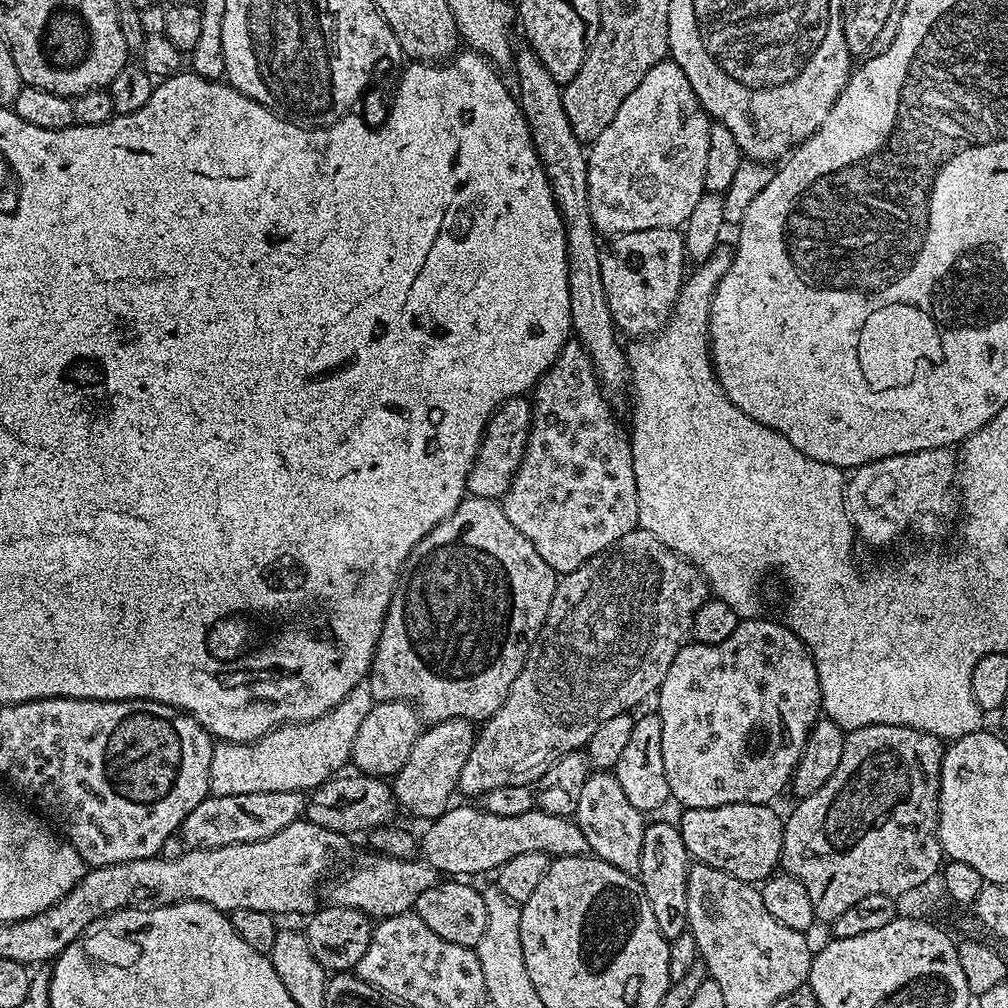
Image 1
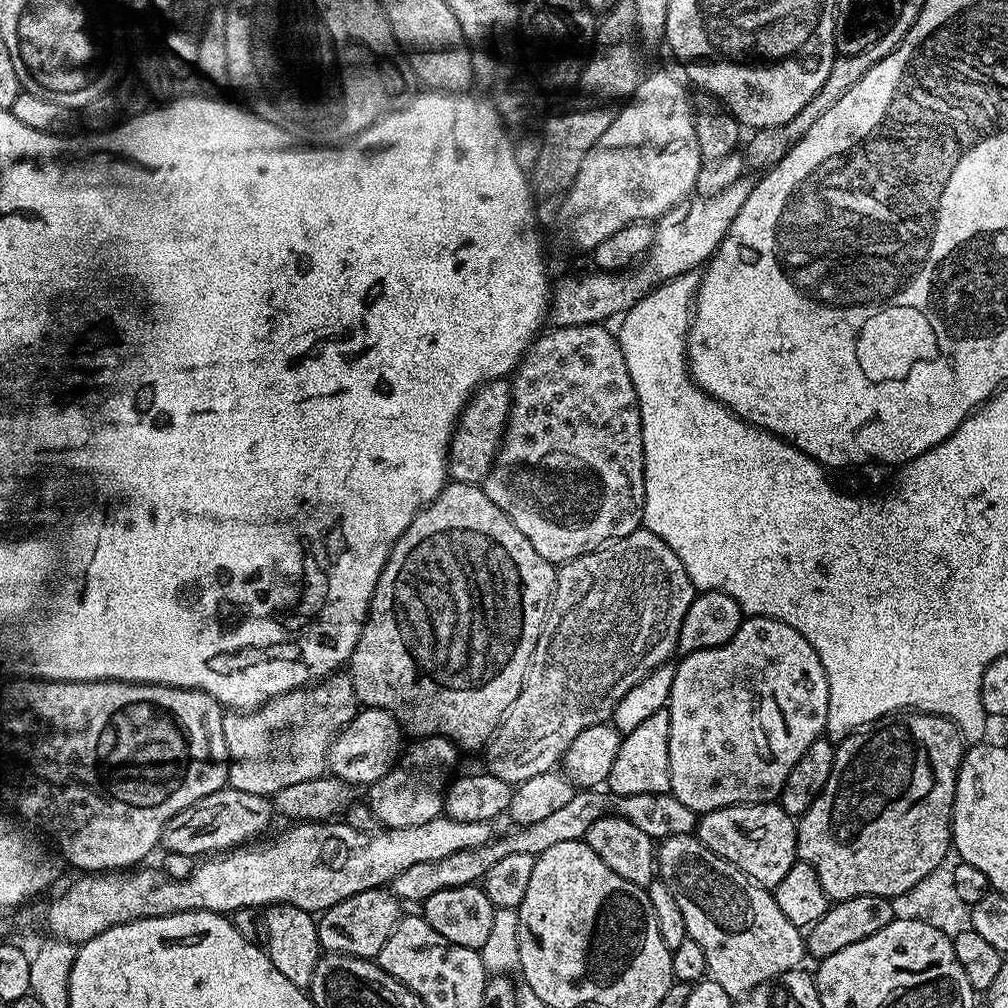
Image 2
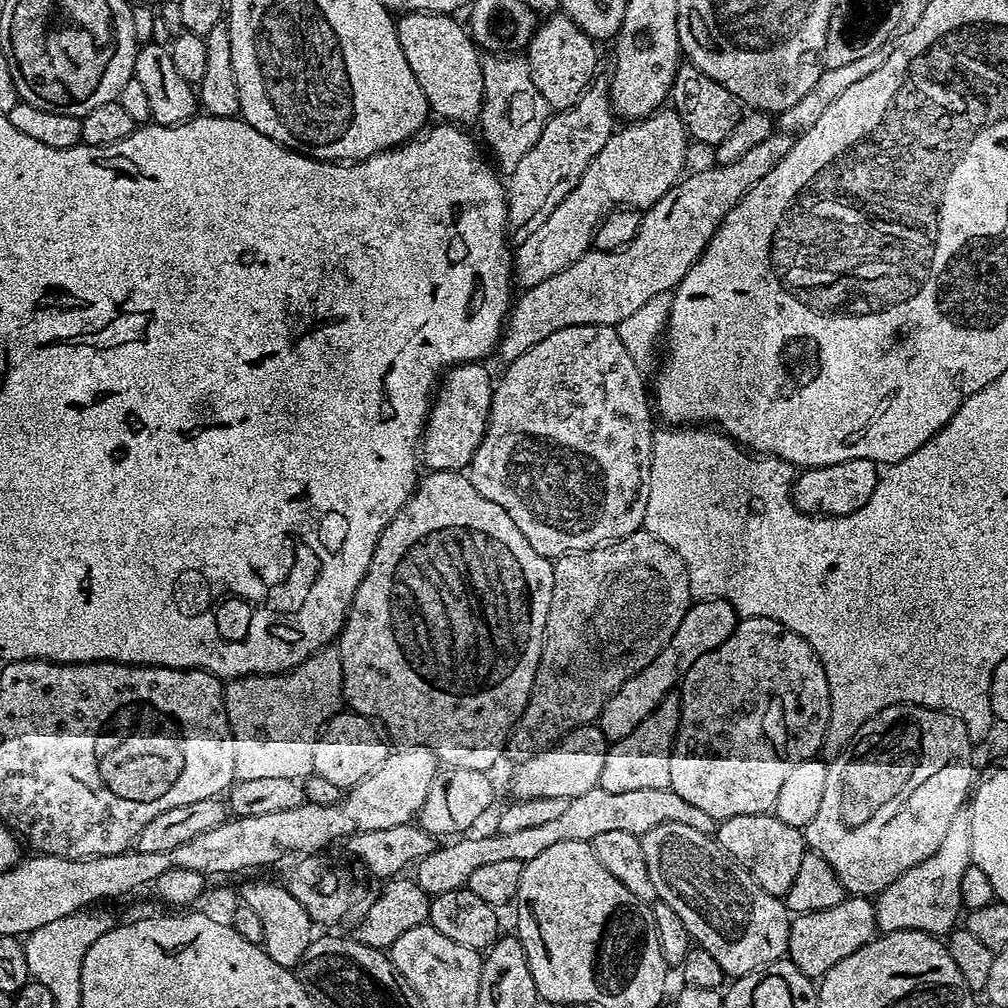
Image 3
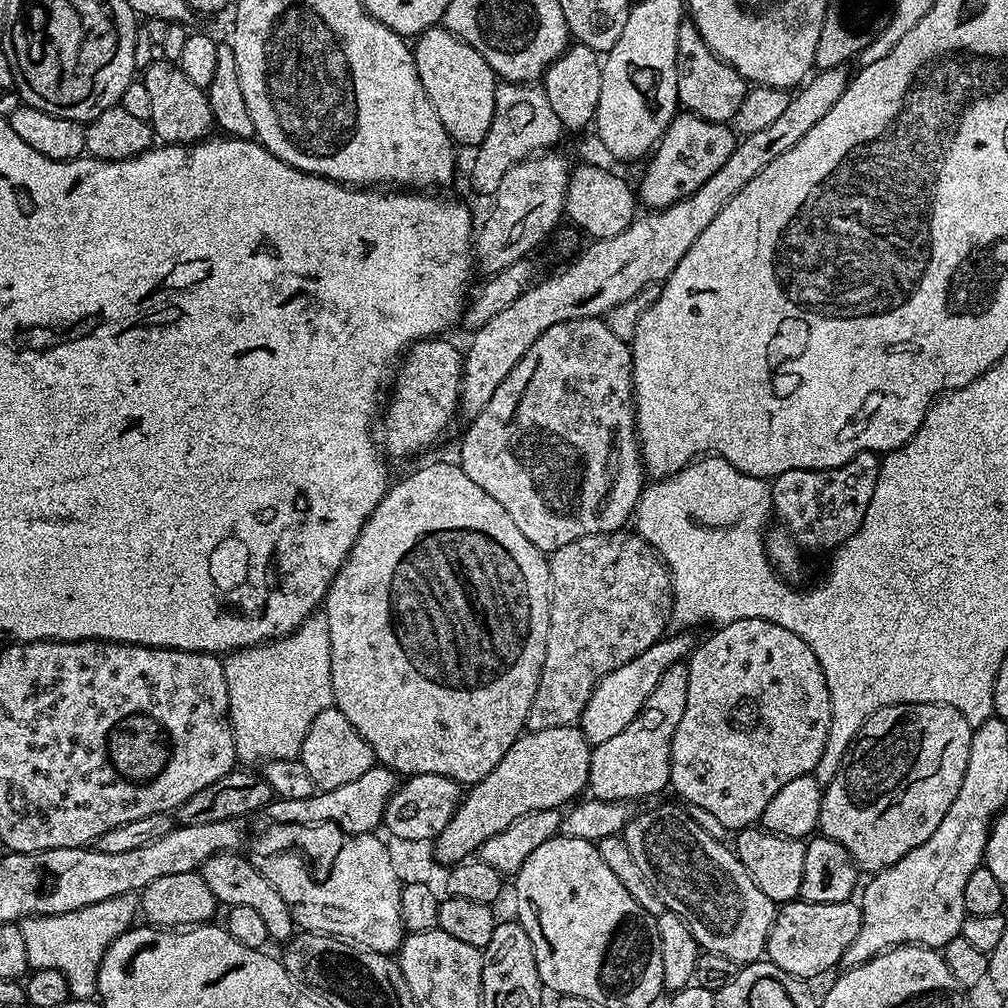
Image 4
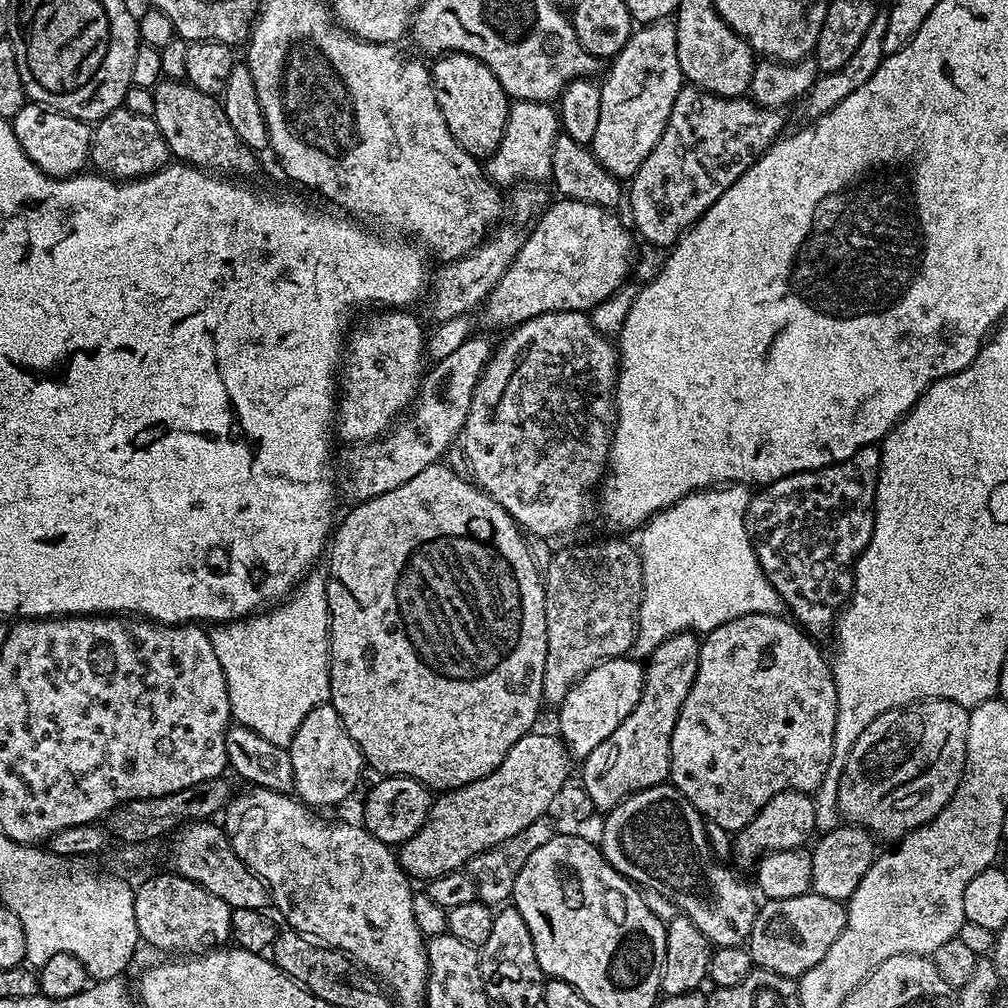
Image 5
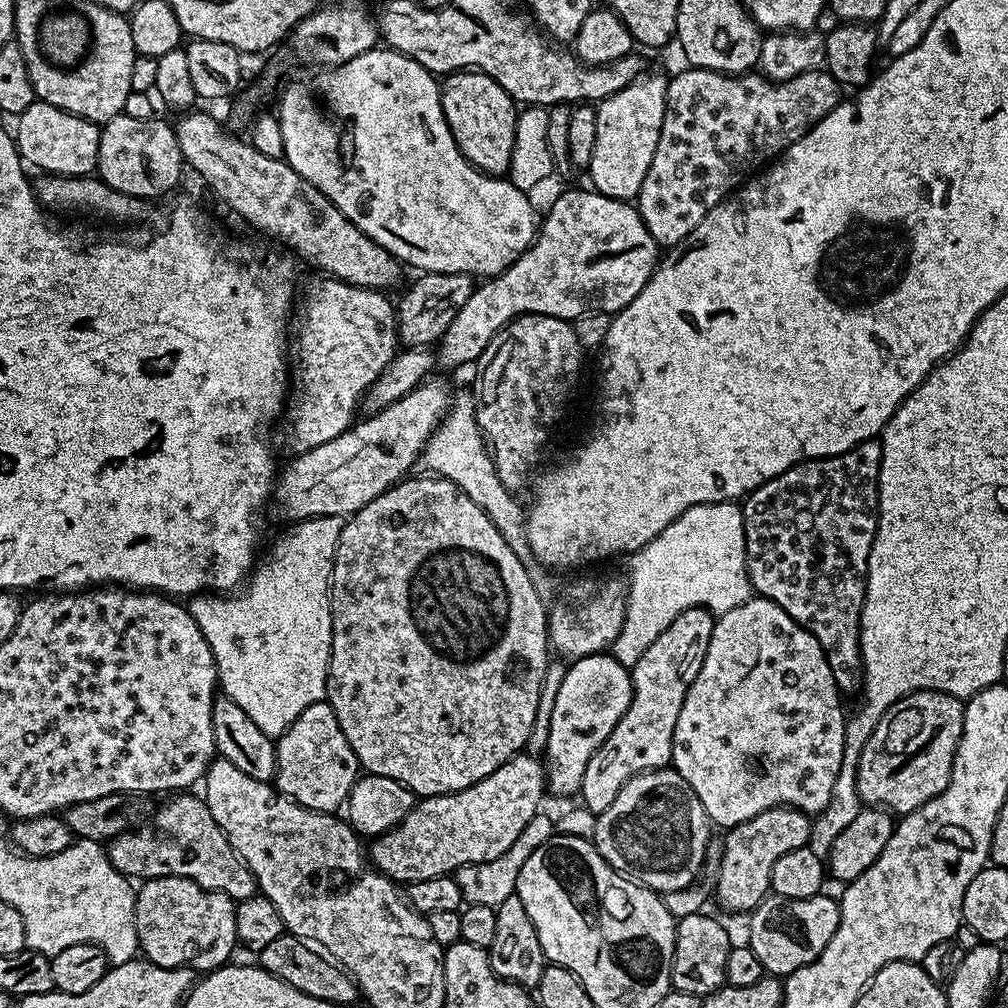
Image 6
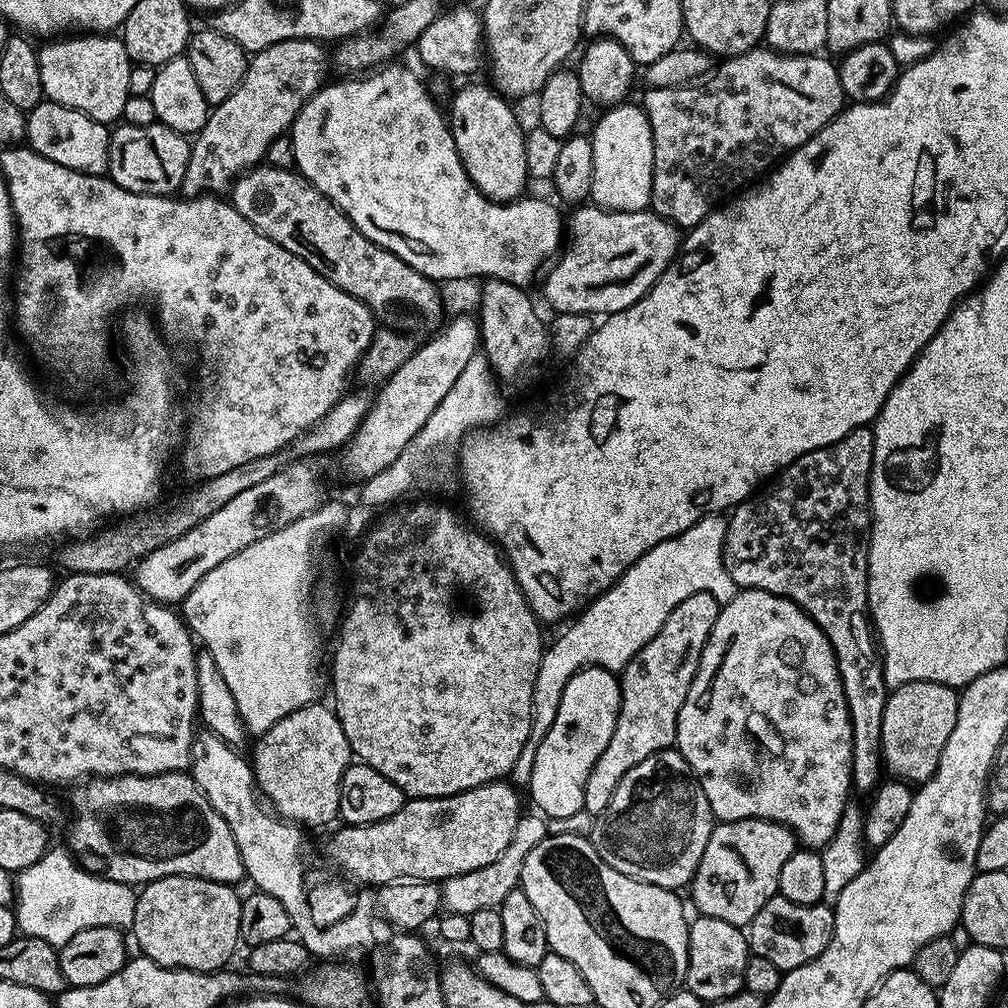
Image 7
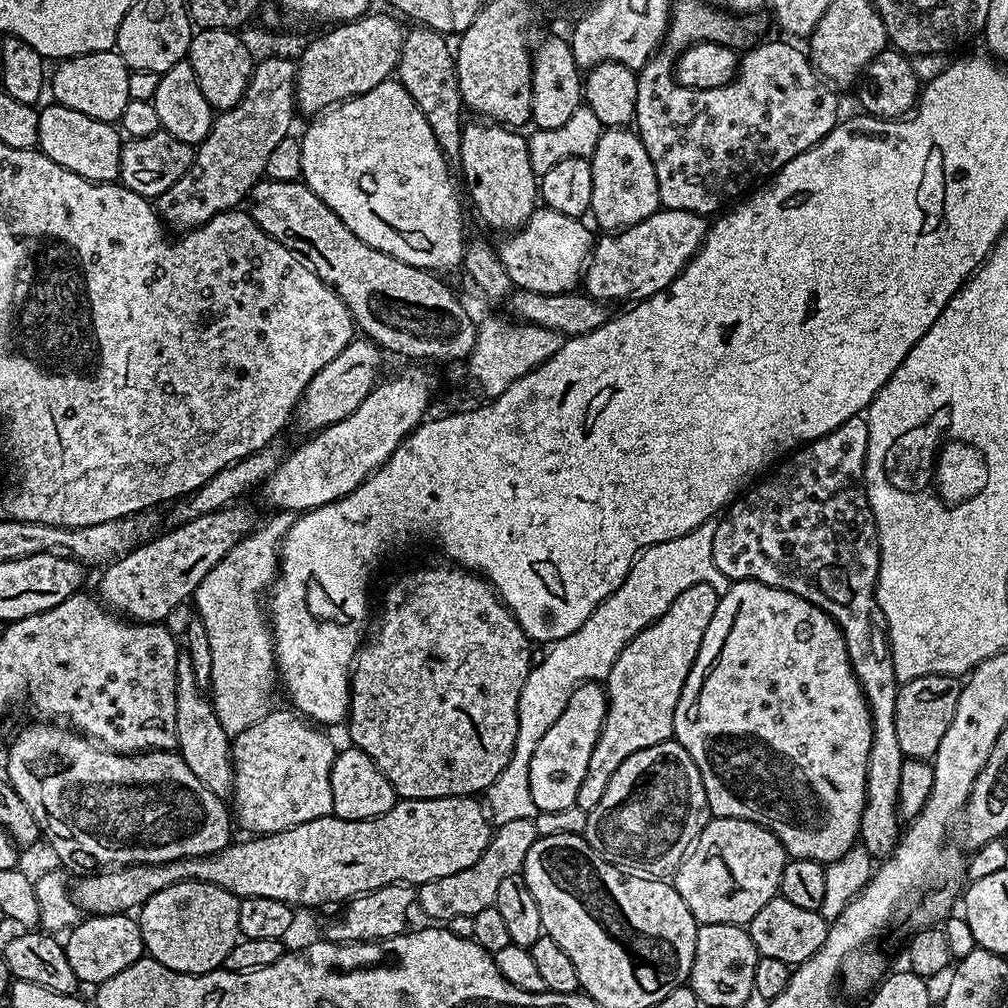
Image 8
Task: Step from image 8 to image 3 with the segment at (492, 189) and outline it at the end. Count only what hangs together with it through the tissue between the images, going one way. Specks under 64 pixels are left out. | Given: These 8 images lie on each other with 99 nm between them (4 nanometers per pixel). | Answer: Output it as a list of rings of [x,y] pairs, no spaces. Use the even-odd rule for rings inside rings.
[[[405,12],[396,20],[396,33],[429,109],[435,115],[437,112],[441,121],[468,126],[471,120],[479,121],[484,101],[482,56],[469,29],[456,19],[455,15],[438,12]]]

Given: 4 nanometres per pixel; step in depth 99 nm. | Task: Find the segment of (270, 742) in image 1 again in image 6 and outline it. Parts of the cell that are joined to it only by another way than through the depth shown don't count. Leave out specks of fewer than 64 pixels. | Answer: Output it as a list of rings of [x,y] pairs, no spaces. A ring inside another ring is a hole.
[[[319,516],[313,520],[302,520],[291,525],[292,528],[272,549],[264,561],[255,565],[250,579],[243,585],[242,590],[235,594],[197,594],[187,601],[186,607],[189,614],[198,622],[198,630],[206,638],[210,650],[214,654],[216,663],[216,675],[219,687],[223,695],[237,703],[247,715],[258,726],[258,729],[271,738],[279,738],[285,730],[306,710],[306,706],[319,704],[326,697],[326,678],[328,677],[328,663],[332,653],[332,571],[334,570],[334,558],[338,550],[338,538],[344,529],[345,517],[342,516]]]

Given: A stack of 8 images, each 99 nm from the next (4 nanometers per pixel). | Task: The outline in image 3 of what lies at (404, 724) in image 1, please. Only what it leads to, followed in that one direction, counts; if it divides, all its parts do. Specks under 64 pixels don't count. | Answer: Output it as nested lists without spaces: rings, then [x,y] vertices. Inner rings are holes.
[[[341,710],[329,718],[319,733],[314,746],[312,771],[341,790],[347,790],[362,782],[366,774],[374,774],[374,770],[382,766],[390,751],[390,744],[387,743],[389,741],[382,735],[381,729],[368,717],[351,710]]]

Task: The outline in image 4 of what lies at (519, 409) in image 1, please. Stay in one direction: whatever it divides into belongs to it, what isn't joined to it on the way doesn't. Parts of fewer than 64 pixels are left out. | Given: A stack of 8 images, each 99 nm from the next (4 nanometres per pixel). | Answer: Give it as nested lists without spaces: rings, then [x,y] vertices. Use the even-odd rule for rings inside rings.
[[[448,338],[419,340],[408,349],[398,365],[390,388],[390,399],[383,413],[382,444],[389,457],[412,456],[415,452],[426,451],[431,444],[443,438],[452,419],[457,419],[464,358],[461,349],[456,349],[450,341],[444,339]]]

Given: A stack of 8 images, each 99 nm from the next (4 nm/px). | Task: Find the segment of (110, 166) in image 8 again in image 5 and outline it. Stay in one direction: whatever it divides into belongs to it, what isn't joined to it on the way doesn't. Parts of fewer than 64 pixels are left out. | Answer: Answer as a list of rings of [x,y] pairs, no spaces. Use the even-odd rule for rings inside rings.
[[[28,102],[16,116],[11,117],[10,123],[30,162],[47,176],[63,178],[85,171],[84,163],[89,163],[92,151],[92,128],[85,121],[64,112],[53,112],[43,104]]]

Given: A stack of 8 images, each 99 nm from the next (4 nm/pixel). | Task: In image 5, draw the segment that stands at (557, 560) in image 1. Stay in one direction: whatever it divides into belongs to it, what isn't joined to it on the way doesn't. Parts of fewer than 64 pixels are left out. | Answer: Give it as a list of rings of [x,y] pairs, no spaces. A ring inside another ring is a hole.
[[[547,312],[517,324],[507,333],[508,336],[493,351],[492,357],[484,367],[476,389],[472,391],[470,414],[464,423],[462,445],[464,456],[468,459],[471,479],[483,488],[489,496],[512,516],[525,533],[536,536],[560,536],[572,532],[591,512],[594,512],[594,493],[608,471],[608,455],[612,449],[612,430],[616,419],[616,370],[618,367],[618,348],[609,337],[597,332],[591,319],[582,312]]]

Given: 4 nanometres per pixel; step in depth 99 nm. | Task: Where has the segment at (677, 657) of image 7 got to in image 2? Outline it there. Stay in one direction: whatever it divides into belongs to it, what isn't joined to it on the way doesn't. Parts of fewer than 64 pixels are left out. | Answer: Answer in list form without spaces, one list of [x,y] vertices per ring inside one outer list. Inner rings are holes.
[[[667,707],[650,714],[638,730],[630,730],[620,741],[618,758],[608,775],[607,791],[614,796],[671,792],[670,786],[670,714]]]

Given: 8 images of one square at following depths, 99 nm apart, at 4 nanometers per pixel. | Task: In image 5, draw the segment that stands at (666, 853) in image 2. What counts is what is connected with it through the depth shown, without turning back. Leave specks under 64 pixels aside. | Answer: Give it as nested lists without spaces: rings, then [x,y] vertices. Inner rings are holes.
[[[672,783],[655,784],[646,790],[638,790],[603,819],[604,837],[598,840],[598,844],[614,870],[618,870],[641,889],[656,890],[672,899],[679,911],[688,916],[690,922],[694,922],[716,948],[738,948],[747,941],[758,911],[757,893],[749,881],[748,885],[739,876],[739,871],[731,872],[725,861],[716,858],[704,829],[704,817]]]

